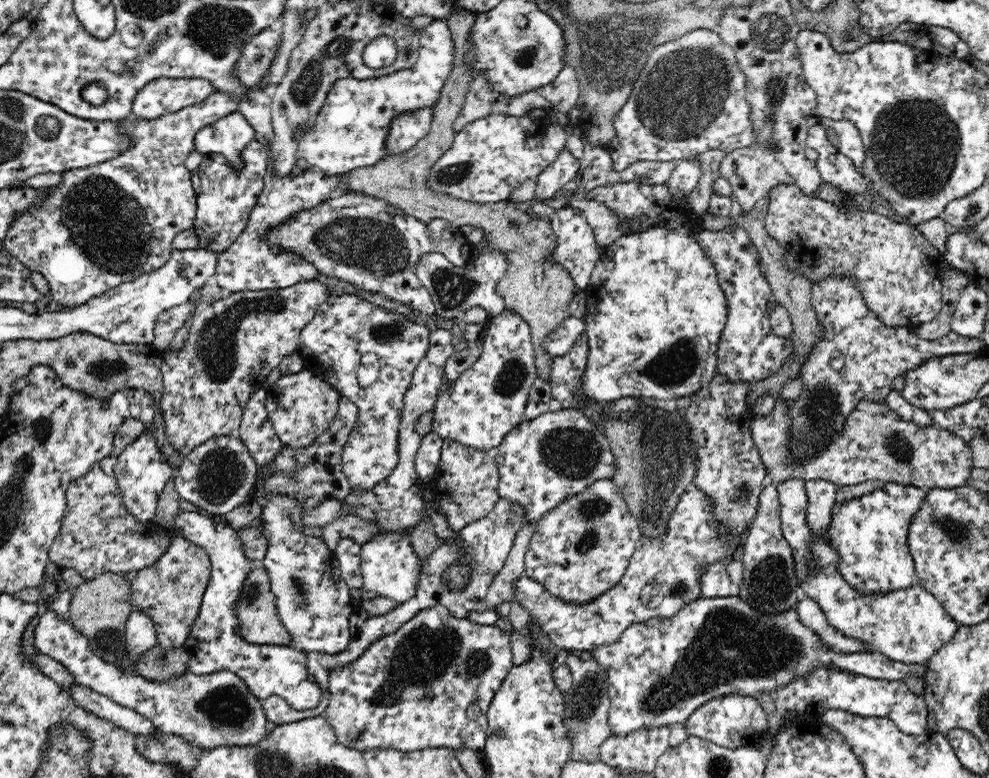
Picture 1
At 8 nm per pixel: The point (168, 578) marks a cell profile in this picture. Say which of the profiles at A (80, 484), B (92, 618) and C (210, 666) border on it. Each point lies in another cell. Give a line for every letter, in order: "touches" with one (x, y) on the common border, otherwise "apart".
A: touches (160, 555)
B: touches (130, 596)
C: touches (205, 584)

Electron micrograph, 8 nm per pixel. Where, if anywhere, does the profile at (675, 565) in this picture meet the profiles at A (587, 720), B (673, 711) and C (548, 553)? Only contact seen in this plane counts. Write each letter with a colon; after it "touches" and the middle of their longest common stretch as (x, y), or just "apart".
A: touches (577, 650)
B: touches (645, 621)
C: touches (592, 597)

